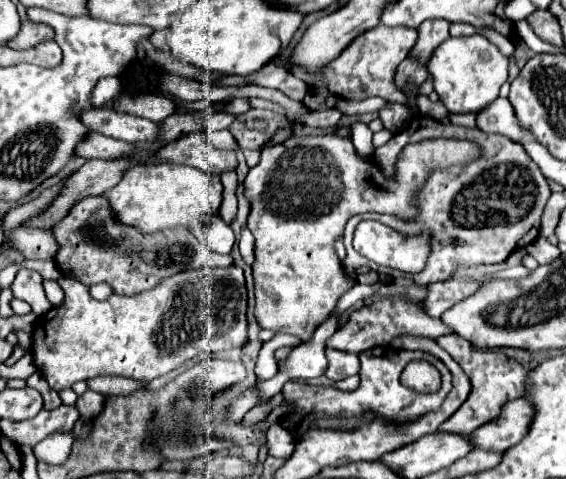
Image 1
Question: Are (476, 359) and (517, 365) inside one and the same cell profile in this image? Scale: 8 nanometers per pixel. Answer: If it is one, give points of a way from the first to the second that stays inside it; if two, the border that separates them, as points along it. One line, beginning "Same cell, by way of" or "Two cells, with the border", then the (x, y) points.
Same cell, by way of (497, 361)

